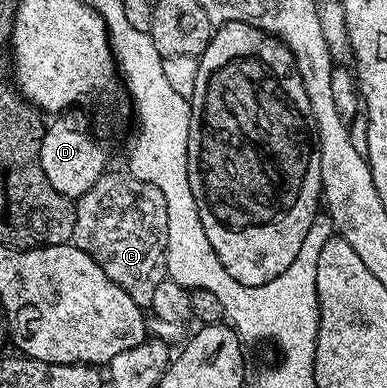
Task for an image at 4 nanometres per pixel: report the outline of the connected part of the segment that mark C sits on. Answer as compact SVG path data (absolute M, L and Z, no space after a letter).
M106 170L99 181L76 200L75 233L71 242L83 249L131 301L148 309L159 281L167 277L167 201L163 201L163 193L155 184L139 181L139 177L128 170L113 170Z

